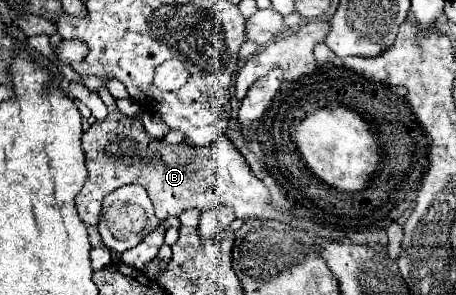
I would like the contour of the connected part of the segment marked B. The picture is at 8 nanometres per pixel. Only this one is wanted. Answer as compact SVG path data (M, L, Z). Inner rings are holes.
M114 109L108 113L104 121L92 123L90 129L82 135L82 149L86 155L88 179L82 191L76 195L76 209L86 225L96 227L96 221L100 221L102 199L128 183L144 185L154 203L154 211L160 225L158 229L148 233L144 241L140 241L136 247L122 255L122 263L130 267L142 269L146 263L150 263L164 245L164 233L166 233L164 221L170 217L178 217L180 213L188 211L192 205L204 211L204 209L212 209L214 203L220 203L232 207L238 219L274 219L326 239L338 241L342 237L340 231L332 231L318 223L306 221L294 215L292 211L282 211L274 203L270 203L270 193L266 185L260 179L256 179L256 175L246 165L244 157L238 153L238 149L230 143L226 135L218 137L218 141L214 141L206 149L192 149L190 145L184 143L166 145L164 141L148 137L146 131L142 129L140 119L132 119L120 113L118 109Z

